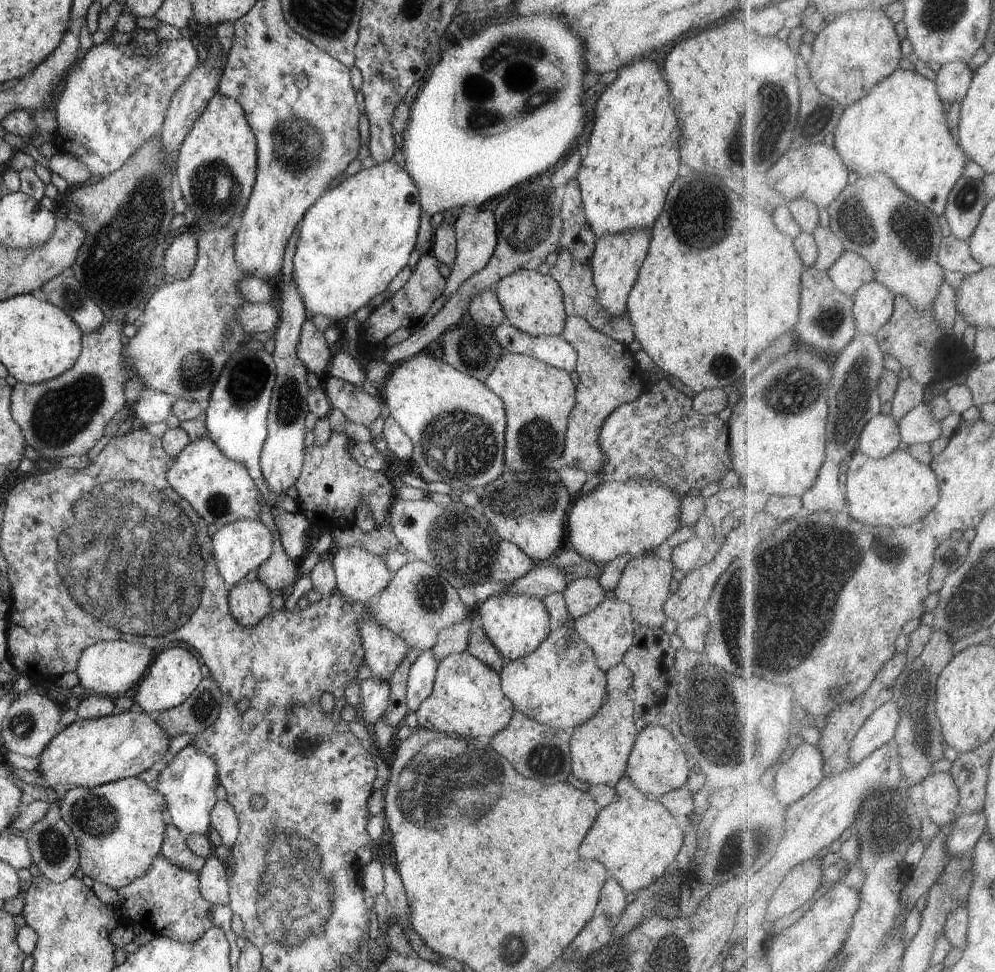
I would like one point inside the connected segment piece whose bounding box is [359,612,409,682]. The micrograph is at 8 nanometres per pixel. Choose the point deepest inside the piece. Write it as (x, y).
(383, 650)

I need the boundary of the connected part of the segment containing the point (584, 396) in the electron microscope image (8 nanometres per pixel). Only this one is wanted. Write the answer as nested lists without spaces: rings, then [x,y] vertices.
[[[576,316],[568,317],[564,331],[560,336],[563,340],[566,340],[578,354],[575,371],[576,374],[578,374],[578,380],[580,380],[576,386],[576,406],[572,408],[572,412],[570,412],[568,416],[562,460],[564,460],[564,464],[566,464],[568,468],[582,470],[588,475],[598,475],[598,472],[600,472],[602,468],[606,468],[606,463],[608,462],[608,456],[606,456],[606,452],[600,450],[600,442],[598,442],[602,424],[606,422],[606,418],[608,418],[620,404],[634,402],[634,400],[647,389],[646,381],[649,379],[649,376],[640,368],[636,360],[634,360],[634,355],[629,351],[628,347],[601,334],[584,320],[584,318]]]

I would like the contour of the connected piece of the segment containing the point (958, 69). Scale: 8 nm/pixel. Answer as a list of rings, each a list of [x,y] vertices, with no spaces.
[[[964,60],[950,62],[937,74],[940,96],[949,106],[954,105],[954,102],[964,103],[972,89],[975,73],[968,65]]]

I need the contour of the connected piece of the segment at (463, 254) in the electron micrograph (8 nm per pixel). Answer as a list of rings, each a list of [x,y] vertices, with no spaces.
[[[479,208],[478,210],[465,209],[456,219],[454,219],[454,229],[456,236],[456,257],[452,264],[450,276],[448,276],[444,293],[444,298],[448,299],[470,276],[483,270],[490,261],[498,243],[497,233],[499,228],[496,227],[494,214],[490,210]]]

